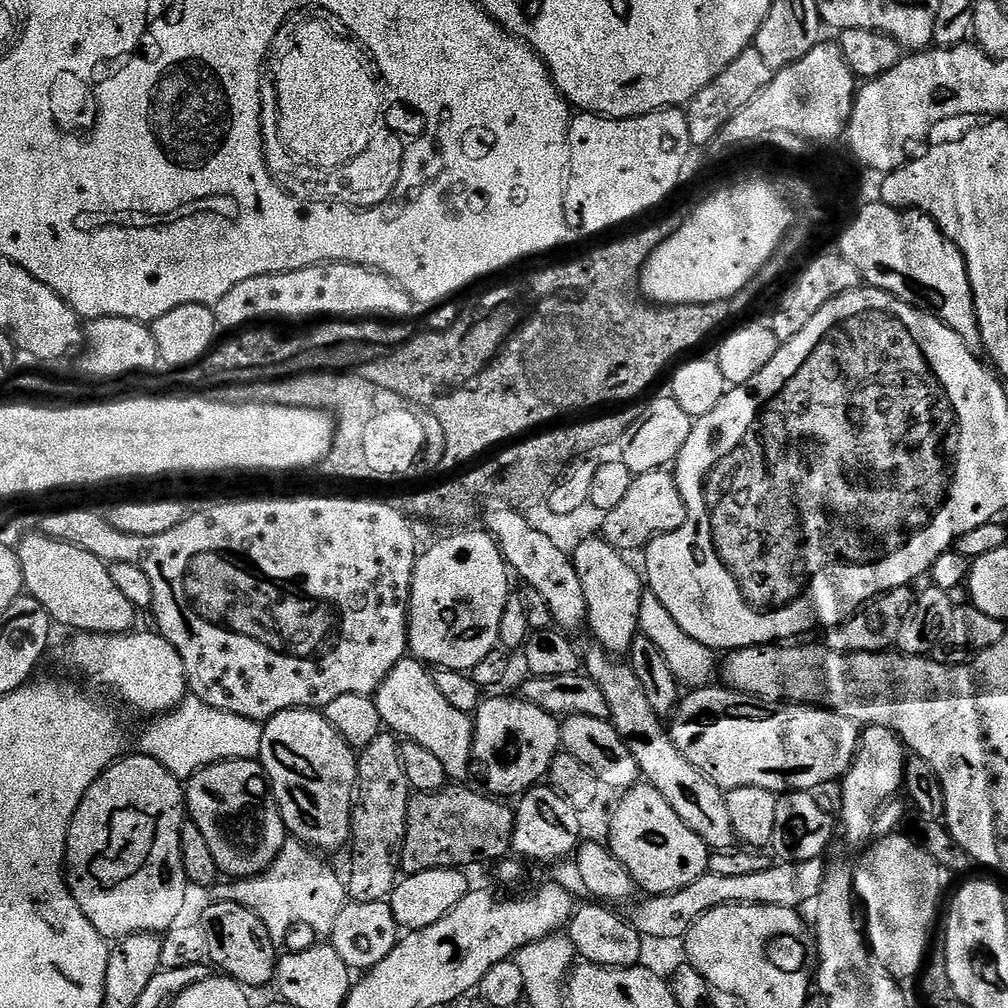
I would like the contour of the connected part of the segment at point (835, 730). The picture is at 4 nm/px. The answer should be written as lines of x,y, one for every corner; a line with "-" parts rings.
712,687
689,691
681,699
676,705
676,711
670,716
670,735
686,762
702,770
702,774
706,774
706,778
710,778
710,782
714,782
722,790
762,786
777,794
791,791
812,792
819,784
835,785
847,774
860,741
861,729
856,721
831,712
829,708
787,702
768,703
748,696
745,692

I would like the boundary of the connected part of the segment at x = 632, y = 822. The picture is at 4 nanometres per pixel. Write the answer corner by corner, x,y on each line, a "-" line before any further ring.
647,782
635,784
621,796
624,797
617,802
616,809
608,820
606,844
612,849
614,858
618,858
618,862
622,862
626,870
630,870
630,878
634,878
641,893
644,892
648,896
674,894
678,890
686,890
690,882
698,882
698,878
705,876
708,872
710,845
702,842
702,838
698,838
698,834
694,834
690,826
686,826
686,822
682,822
682,818
678,818
678,814
670,810
670,802
666,802
666,798
662,798
662,794
658,794
658,790
654,790
652,784

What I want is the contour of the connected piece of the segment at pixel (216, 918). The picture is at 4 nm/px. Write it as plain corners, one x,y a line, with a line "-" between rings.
234,902
209,903
209,908
198,917
202,934
206,934
208,960
217,964
219,971
231,976
245,989
264,988
276,979
278,946
273,942
263,922
246,906

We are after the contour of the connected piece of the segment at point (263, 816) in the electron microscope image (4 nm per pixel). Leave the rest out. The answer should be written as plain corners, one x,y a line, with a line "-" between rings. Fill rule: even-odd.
259,759
223,760
201,768
187,781
186,812
191,823
196,824
198,830
202,830
202,838
206,838
210,854
214,854
217,869
228,878
261,875
278,858
286,843
284,819
280,816
280,807
272,799
272,789
264,775
264,765

